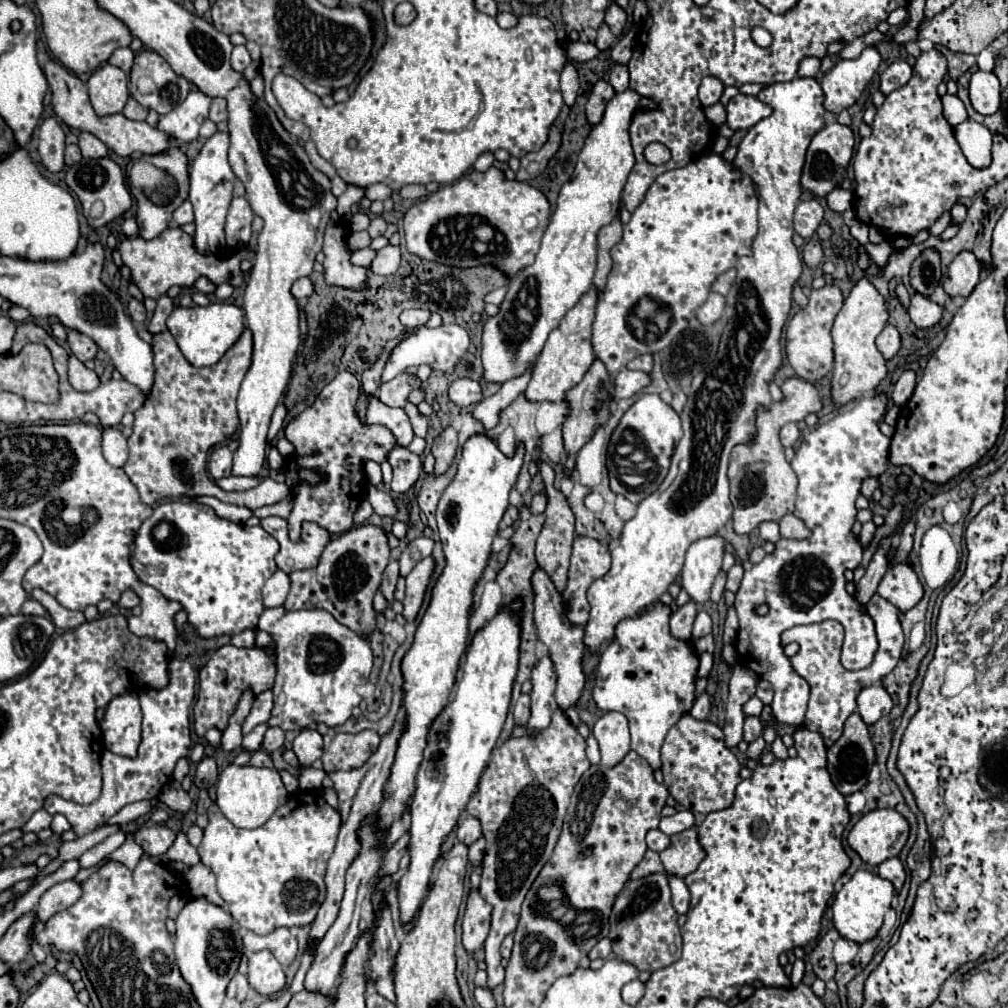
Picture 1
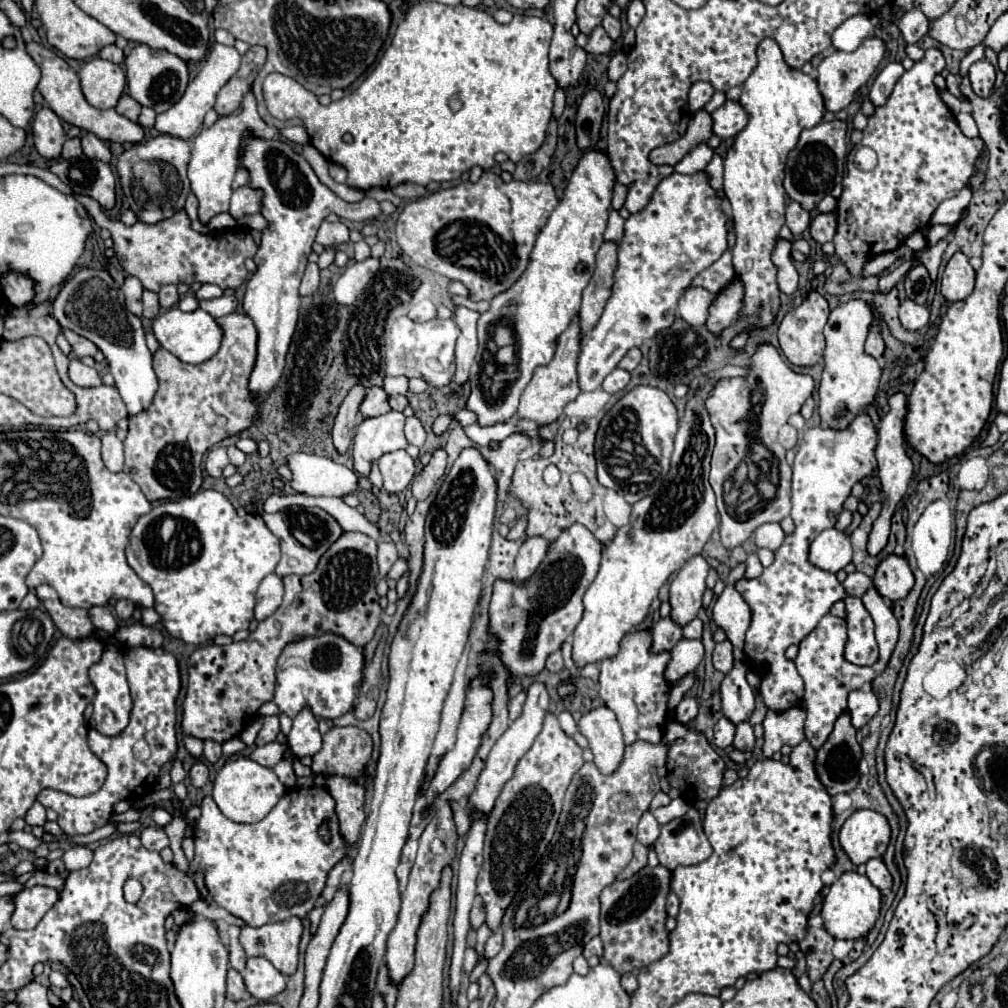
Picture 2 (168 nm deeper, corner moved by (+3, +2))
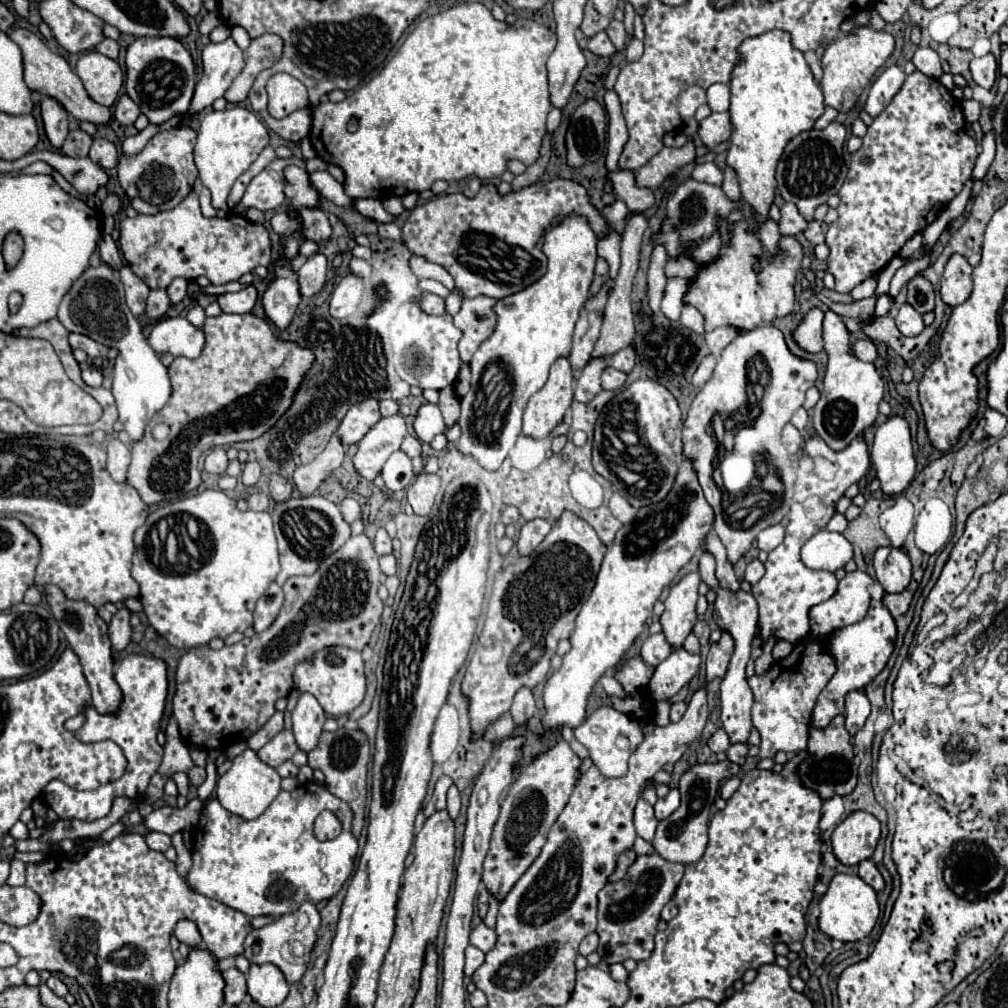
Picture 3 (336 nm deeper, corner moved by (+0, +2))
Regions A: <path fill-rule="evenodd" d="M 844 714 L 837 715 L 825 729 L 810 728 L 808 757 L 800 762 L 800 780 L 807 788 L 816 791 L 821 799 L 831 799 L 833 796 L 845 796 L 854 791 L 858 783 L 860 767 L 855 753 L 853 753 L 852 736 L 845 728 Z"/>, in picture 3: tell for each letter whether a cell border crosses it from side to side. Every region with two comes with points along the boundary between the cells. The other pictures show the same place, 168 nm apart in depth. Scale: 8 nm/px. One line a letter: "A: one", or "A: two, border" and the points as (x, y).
A: one

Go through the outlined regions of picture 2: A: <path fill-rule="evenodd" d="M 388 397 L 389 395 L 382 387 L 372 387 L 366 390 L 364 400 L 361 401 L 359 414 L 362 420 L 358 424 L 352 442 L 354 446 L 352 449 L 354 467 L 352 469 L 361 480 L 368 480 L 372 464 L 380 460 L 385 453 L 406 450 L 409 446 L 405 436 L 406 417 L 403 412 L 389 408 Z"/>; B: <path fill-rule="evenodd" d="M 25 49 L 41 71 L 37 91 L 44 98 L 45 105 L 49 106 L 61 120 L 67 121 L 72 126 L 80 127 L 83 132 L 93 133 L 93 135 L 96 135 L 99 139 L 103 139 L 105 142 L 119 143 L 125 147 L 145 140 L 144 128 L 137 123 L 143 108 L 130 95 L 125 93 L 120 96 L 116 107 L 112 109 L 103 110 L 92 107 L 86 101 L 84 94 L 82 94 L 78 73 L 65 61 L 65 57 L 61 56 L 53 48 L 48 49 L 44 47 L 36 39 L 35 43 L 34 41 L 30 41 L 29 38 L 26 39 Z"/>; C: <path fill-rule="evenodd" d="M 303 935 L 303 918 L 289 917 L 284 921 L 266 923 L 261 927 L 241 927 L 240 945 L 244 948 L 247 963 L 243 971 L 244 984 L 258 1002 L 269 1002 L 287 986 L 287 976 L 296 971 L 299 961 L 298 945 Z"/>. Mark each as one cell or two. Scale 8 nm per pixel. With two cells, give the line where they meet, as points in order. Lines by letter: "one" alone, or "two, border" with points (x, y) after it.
A: two, border (390, 411), (378, 416), (362, 419)
B: two, border (112, 108), (119, 114), (136, 122)
C: two, border (247, 958), (262, 956), (286, 976)

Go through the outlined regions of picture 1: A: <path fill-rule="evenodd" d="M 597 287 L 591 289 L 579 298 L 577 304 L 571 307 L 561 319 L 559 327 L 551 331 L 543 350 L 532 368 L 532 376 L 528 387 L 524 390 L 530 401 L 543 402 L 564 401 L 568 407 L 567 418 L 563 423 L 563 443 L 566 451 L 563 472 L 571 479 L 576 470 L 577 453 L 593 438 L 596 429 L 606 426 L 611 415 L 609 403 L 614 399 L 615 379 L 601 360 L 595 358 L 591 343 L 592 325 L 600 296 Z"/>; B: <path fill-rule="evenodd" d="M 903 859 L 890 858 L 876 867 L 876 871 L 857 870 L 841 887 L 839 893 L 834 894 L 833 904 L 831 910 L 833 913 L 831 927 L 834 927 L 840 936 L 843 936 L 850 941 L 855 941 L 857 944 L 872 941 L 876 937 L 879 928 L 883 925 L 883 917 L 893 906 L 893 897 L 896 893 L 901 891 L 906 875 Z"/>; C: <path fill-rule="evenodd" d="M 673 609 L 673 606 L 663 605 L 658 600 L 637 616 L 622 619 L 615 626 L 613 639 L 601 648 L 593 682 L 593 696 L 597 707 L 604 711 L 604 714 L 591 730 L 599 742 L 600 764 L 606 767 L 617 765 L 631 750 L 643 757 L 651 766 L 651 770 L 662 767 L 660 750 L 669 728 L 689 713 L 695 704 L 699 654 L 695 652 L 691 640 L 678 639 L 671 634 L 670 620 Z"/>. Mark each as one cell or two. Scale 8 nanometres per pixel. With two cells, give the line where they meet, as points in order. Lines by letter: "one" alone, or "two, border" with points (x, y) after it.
A: two, border (595, 359), (580, 381), (565, 392), (564, 399)
B: two, border (876, 870), (879, 875), (886, 878), (892, 884), (896, 892)
C: two, border (604, 712), (610, 710), (618, 711), (626, 718), (631, 749)

